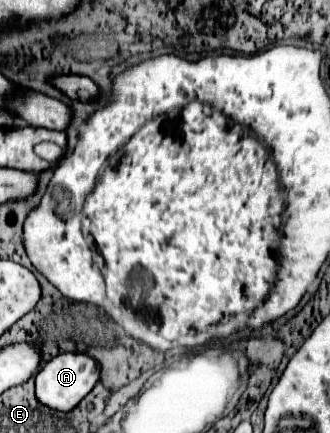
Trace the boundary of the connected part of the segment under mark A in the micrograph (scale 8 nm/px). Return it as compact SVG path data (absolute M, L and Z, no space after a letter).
M63 352L55 358L51 358L35 376L35 394L37 400L45 406L51 406L53 410L67 412L75 408L99 382L101 366L87 354L75 354L75 352Z

